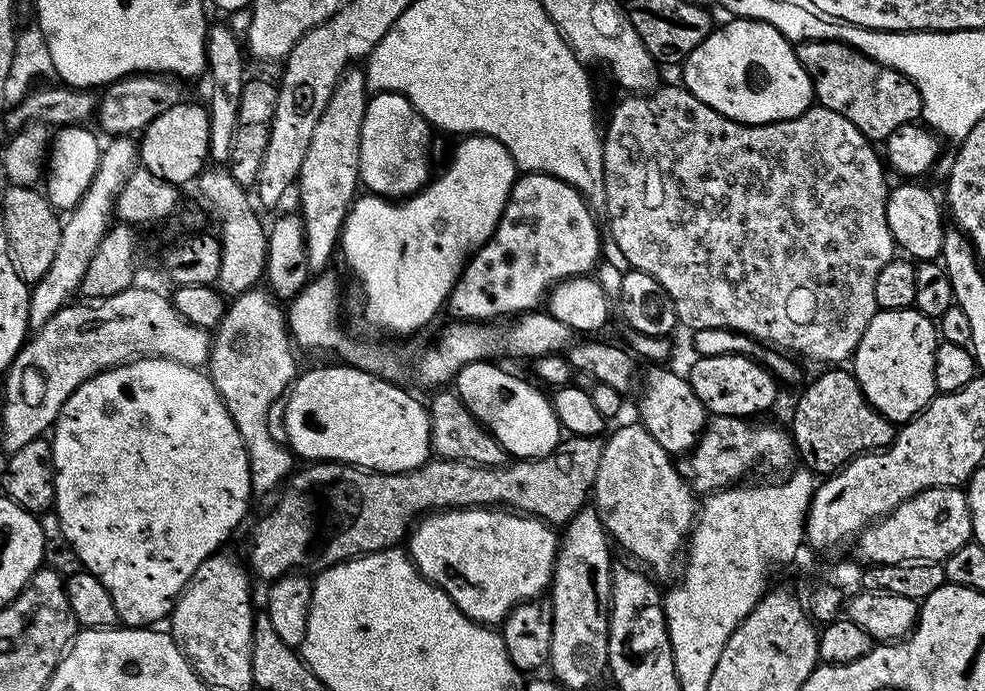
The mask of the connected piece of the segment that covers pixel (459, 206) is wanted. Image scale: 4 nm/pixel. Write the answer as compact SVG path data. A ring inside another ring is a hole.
M468 134L461 140L464 141L457 146L456 153L453 154L452 161L448 164L448 169L437 180L435 177L431 182L425 184L419 192L401 199L399 202L395 199L375 194L361 195L353 200L352 209L348 211L348 216L344 219L344 226L340 230L338 252L341 257L344 255L344 260L348 263L349 270L356 275L356 280L360 283L361 290L364 291L364 316L376 328L389 328L392 332L416 332L423 324L430 323L435 318L436 311L440 307L443 309L447 305L448 297L452 295L452 288L456 285L456 280L463 272L464 265L468 263L473 251L481 248L491 238L498 226L500 215L506 206L510 190L516 184L518 169L514 158L506 150L506 146L502 146L502 142L498 142L489 136Z

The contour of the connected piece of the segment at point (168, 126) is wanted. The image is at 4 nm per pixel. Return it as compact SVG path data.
M181 102L170 106L166 114L158 114L150 126L139 133L139 163L154 178L162 178L177 186L191 185L209 163L208 147L210 146L210 118L203 103L187 104Z

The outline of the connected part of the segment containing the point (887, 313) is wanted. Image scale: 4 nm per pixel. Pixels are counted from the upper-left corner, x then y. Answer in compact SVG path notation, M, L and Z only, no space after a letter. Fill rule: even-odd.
M915 306L902 310L877 310L870 318L870 326L862 334L856 353L850 361L850 371L855 376L862 394L887 420L907 422L916 417L937 395L934 382L934 354L938 343L938 328L933 317L924 316Z

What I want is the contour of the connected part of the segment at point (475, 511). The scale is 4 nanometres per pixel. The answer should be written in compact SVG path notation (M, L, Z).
M496 506L449 508L425 515L412 528L406 551L420 575L437 584L466 618L479 624L500 626L516 605L537 599L539 592L551 585L558 547L557 533L552 532L555 531L543 520L515 510L501 510Z

